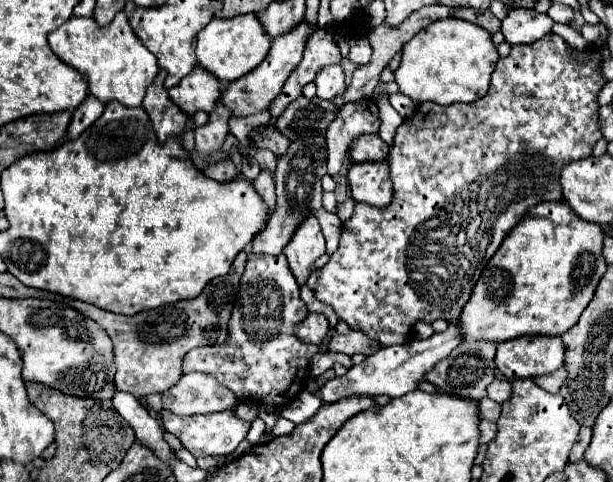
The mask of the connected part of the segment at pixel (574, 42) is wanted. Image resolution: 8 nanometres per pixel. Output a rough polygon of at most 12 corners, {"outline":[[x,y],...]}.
{"outline":[[555,23],[561,35],[573,49],[587,49],[587,41],[571,25]]}

